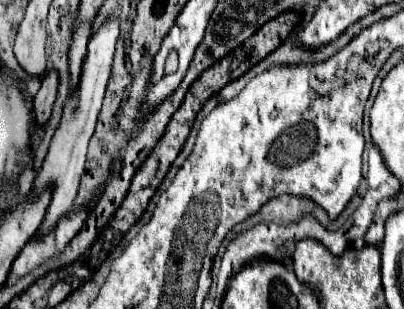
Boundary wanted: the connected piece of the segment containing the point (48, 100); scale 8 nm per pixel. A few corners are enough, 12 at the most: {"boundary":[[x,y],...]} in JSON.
{"boundary":[[47,71],[33,99],[35,125],[45,125],[57,95],[57,71]]}

